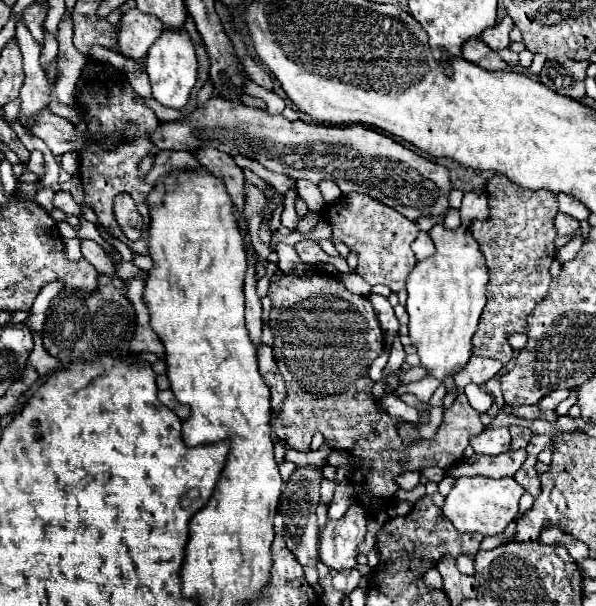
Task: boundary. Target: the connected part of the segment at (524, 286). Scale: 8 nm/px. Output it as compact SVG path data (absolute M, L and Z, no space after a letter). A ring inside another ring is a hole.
M498 174L488 180L486 196L490 204L490 218L484 222L474 220L470 226L470 232L480 244L490 270L486 306L473 338L473 355L496 358L502 364L508 364L514 352L506 342L506 334L526 332L526 318L550 288L552 278L548 268L556 258L554 216L558 214L558 206L556 194L548 190L532 192Z

